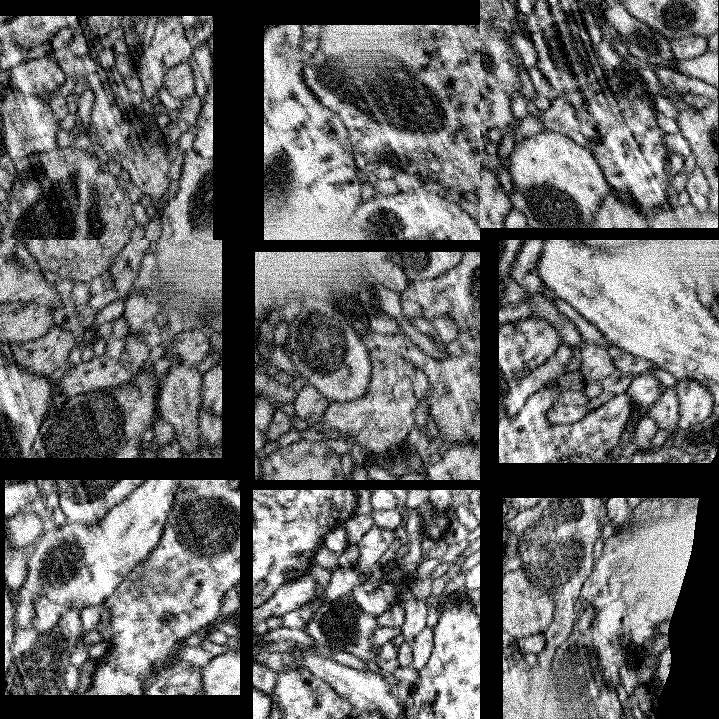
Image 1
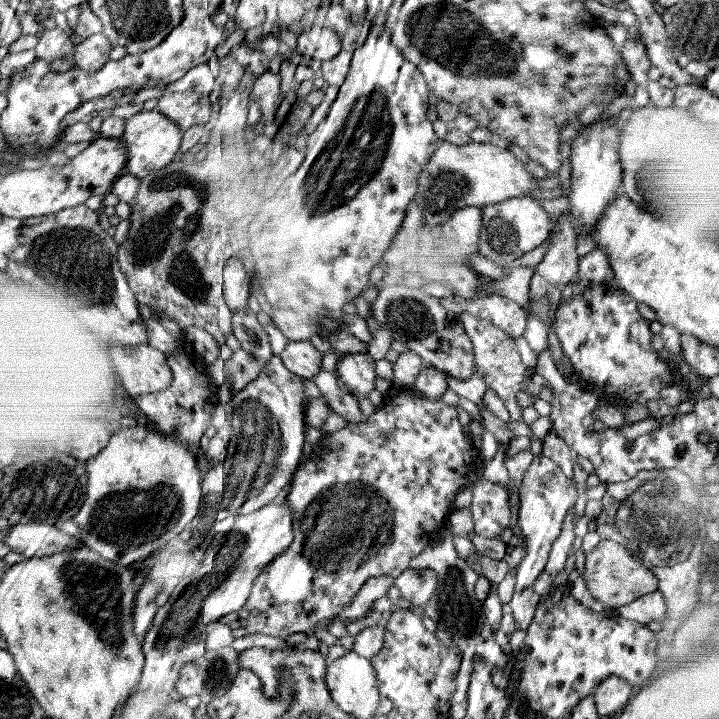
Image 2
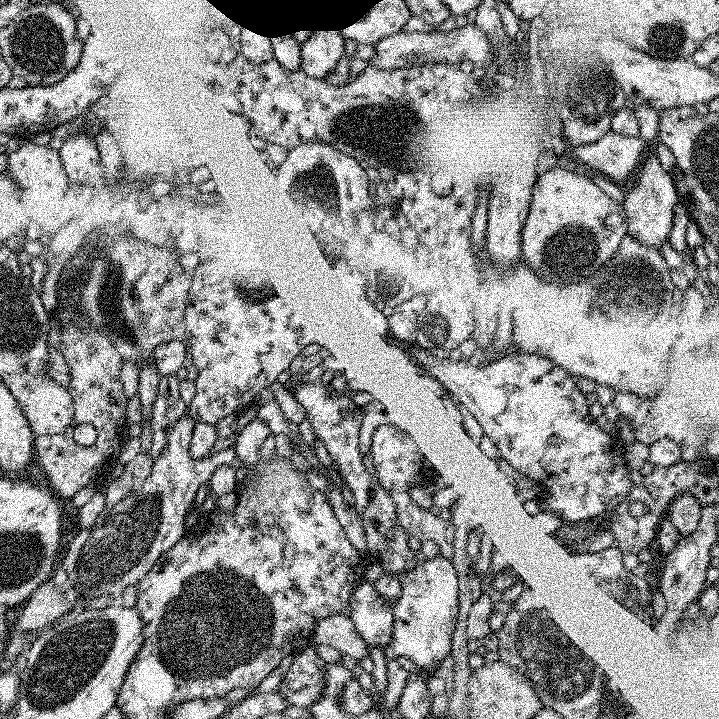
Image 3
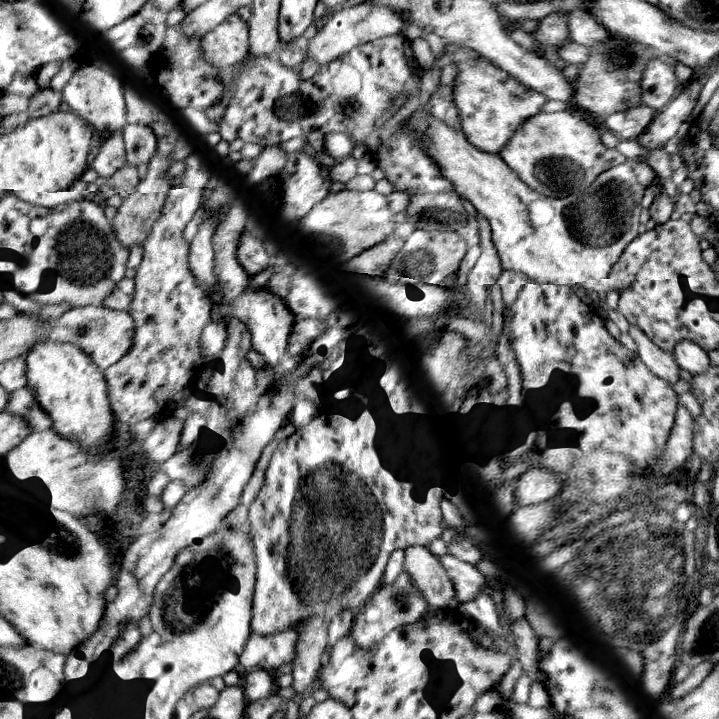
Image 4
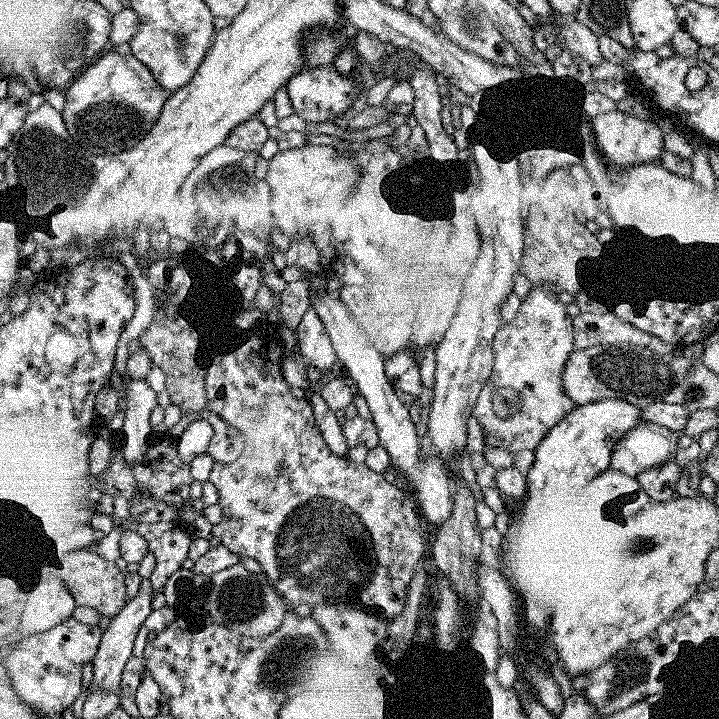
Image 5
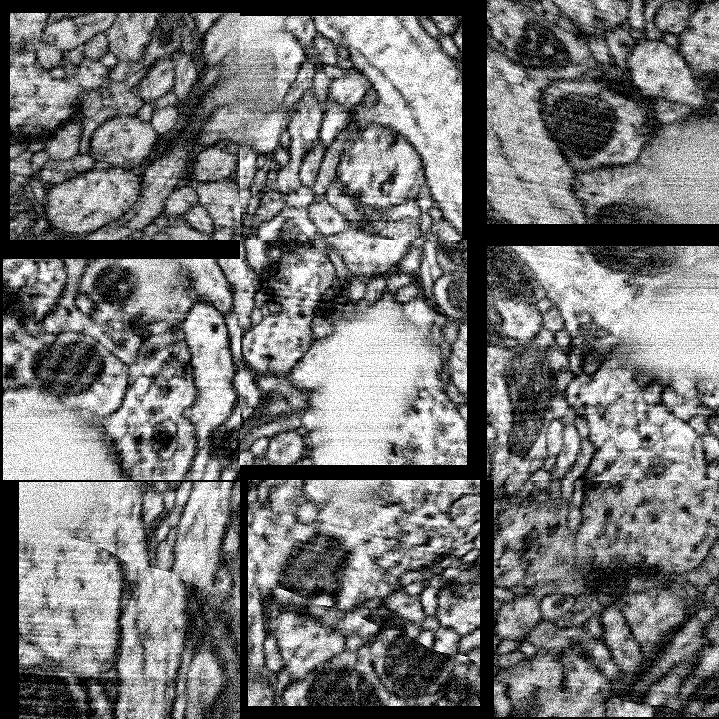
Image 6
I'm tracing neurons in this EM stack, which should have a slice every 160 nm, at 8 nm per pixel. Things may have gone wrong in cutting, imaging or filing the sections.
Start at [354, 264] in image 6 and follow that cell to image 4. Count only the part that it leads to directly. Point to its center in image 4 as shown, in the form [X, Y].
[346, 226]

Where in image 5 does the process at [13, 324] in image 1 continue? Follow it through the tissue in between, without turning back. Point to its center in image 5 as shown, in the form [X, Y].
[638, 376]

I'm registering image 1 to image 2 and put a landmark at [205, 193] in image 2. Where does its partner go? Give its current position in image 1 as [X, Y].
[91, 183]

